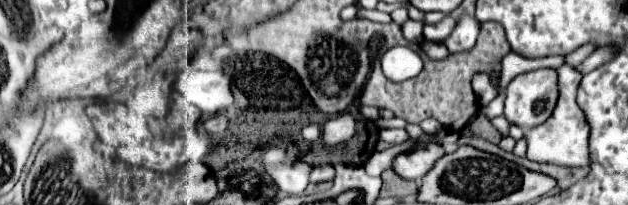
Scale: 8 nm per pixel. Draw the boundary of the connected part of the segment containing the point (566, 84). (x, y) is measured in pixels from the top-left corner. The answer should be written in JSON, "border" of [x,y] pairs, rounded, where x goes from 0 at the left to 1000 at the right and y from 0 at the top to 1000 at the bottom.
{"border":[[[896,317],[887,337],[890,356],[890,424],[893,424],[893,463],[884,522],[884,551],[877,561],[877,580],[871,580],[865,610],[849,620],[842,649],[836,649],[839,668],[839,766],[849,785],[861,785],[861,795],[884,795],[884,805],[903,805],[903,815],[925,815],[925,805],[938,805],[938,649],[941,620],[932,580],[932,551],[922,532],[919,512],[919,434],[925,405],[925,356],[909,327],[909,317]]]}

